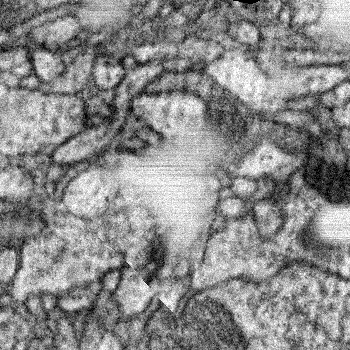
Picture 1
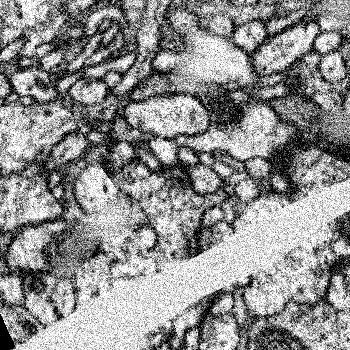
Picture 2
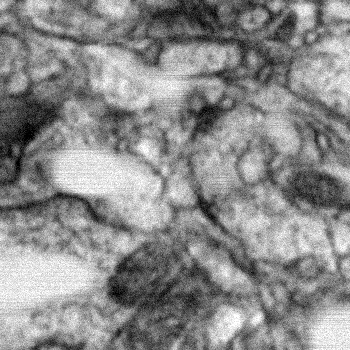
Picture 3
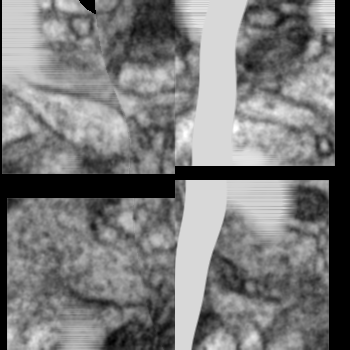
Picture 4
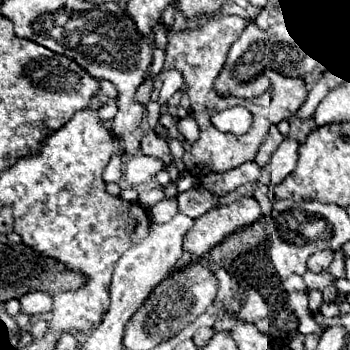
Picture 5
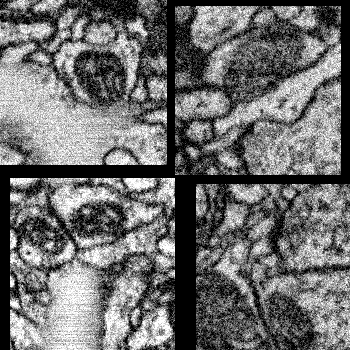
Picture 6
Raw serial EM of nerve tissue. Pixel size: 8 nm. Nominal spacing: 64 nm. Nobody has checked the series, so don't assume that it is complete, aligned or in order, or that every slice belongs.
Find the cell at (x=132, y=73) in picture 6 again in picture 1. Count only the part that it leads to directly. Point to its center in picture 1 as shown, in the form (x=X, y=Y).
(x=47, y=66)

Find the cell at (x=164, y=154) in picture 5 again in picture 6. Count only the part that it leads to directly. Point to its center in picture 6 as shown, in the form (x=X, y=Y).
(x=235, y=213)

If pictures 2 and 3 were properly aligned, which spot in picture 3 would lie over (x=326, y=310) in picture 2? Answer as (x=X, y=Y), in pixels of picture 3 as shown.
(x=98, y=228)

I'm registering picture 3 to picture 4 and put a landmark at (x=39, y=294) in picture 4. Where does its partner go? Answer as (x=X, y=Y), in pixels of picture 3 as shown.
(x=62, y=215)

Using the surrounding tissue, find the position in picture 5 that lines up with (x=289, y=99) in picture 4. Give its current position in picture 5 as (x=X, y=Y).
(x=284, y=185)

